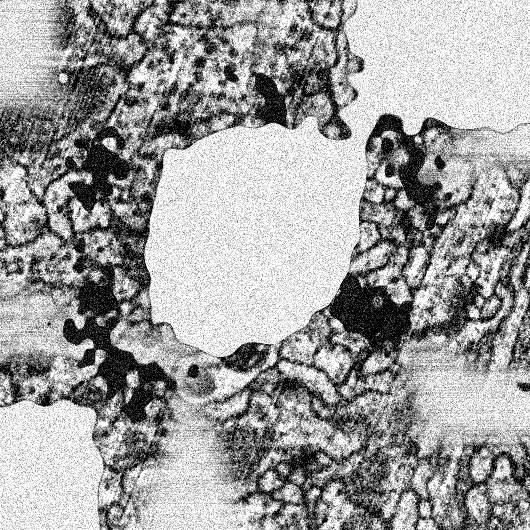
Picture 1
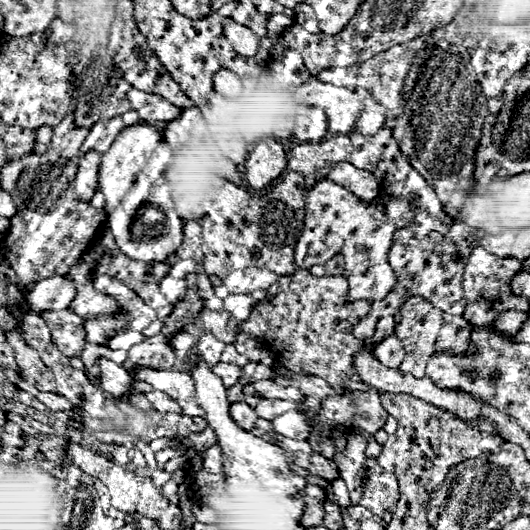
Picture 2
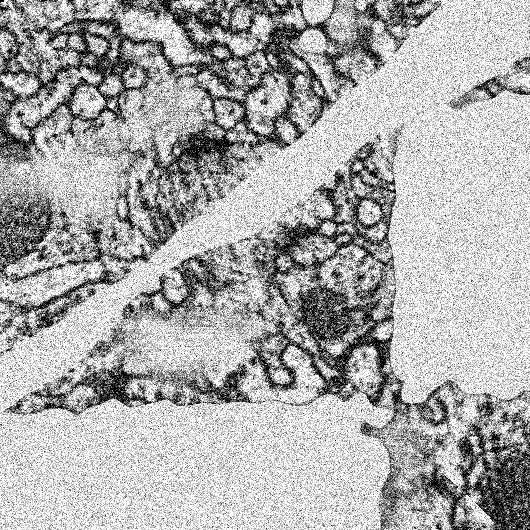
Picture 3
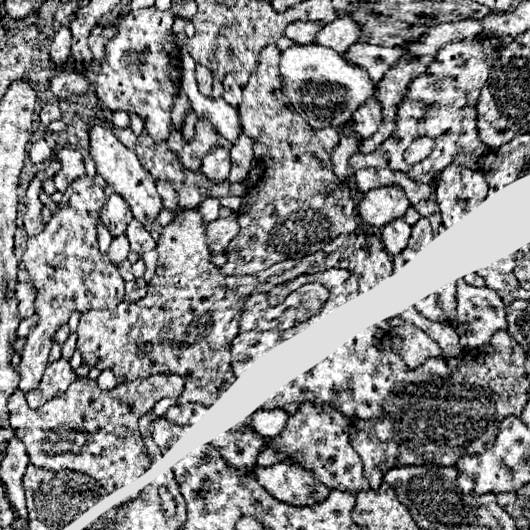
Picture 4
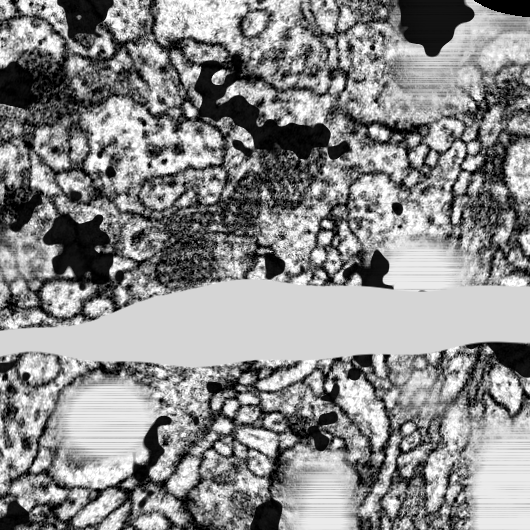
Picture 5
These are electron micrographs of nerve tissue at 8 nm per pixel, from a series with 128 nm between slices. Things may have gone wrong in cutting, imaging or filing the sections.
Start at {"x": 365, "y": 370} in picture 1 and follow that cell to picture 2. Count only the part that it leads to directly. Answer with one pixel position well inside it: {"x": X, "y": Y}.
{"x": 92, "y": 352}

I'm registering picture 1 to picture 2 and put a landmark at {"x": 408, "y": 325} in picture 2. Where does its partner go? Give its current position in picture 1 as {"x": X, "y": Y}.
{"x": 275, "y": 65}

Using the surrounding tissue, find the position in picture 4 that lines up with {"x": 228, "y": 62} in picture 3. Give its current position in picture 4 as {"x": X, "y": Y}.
{"x": 101, "y": 214}

